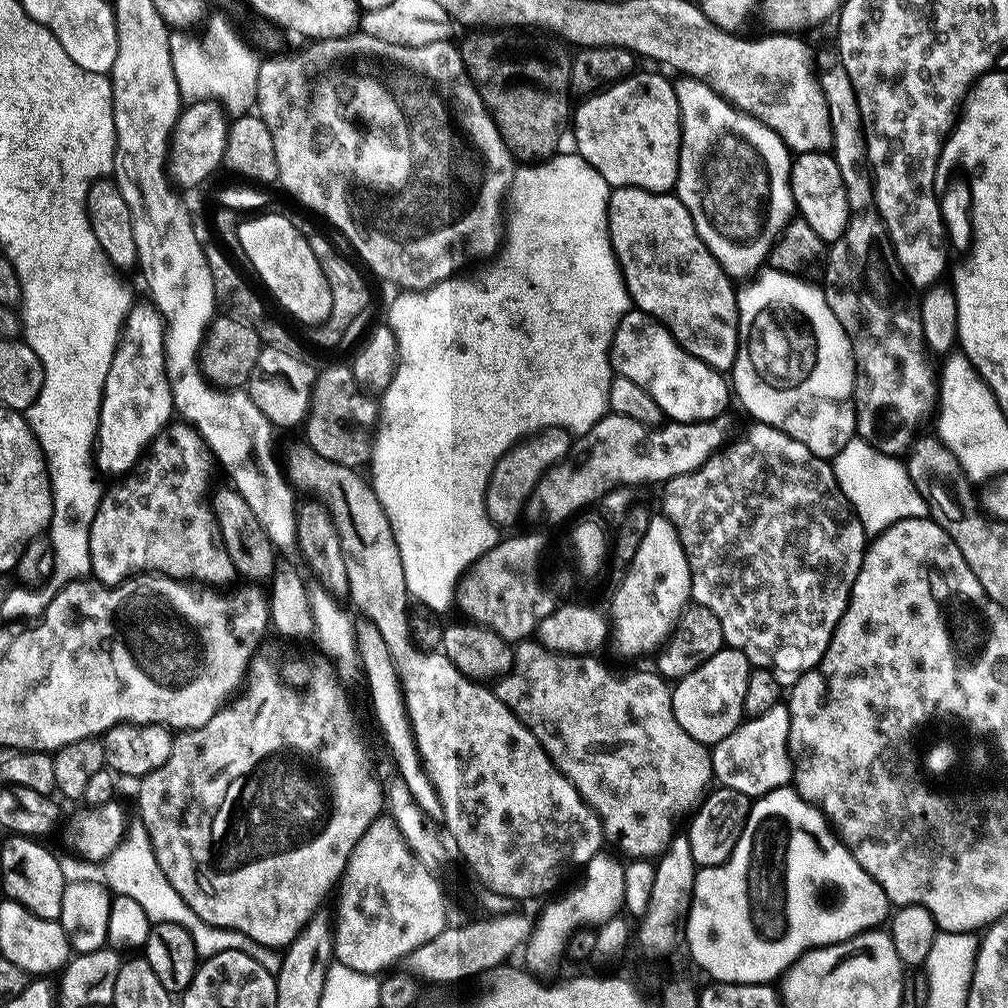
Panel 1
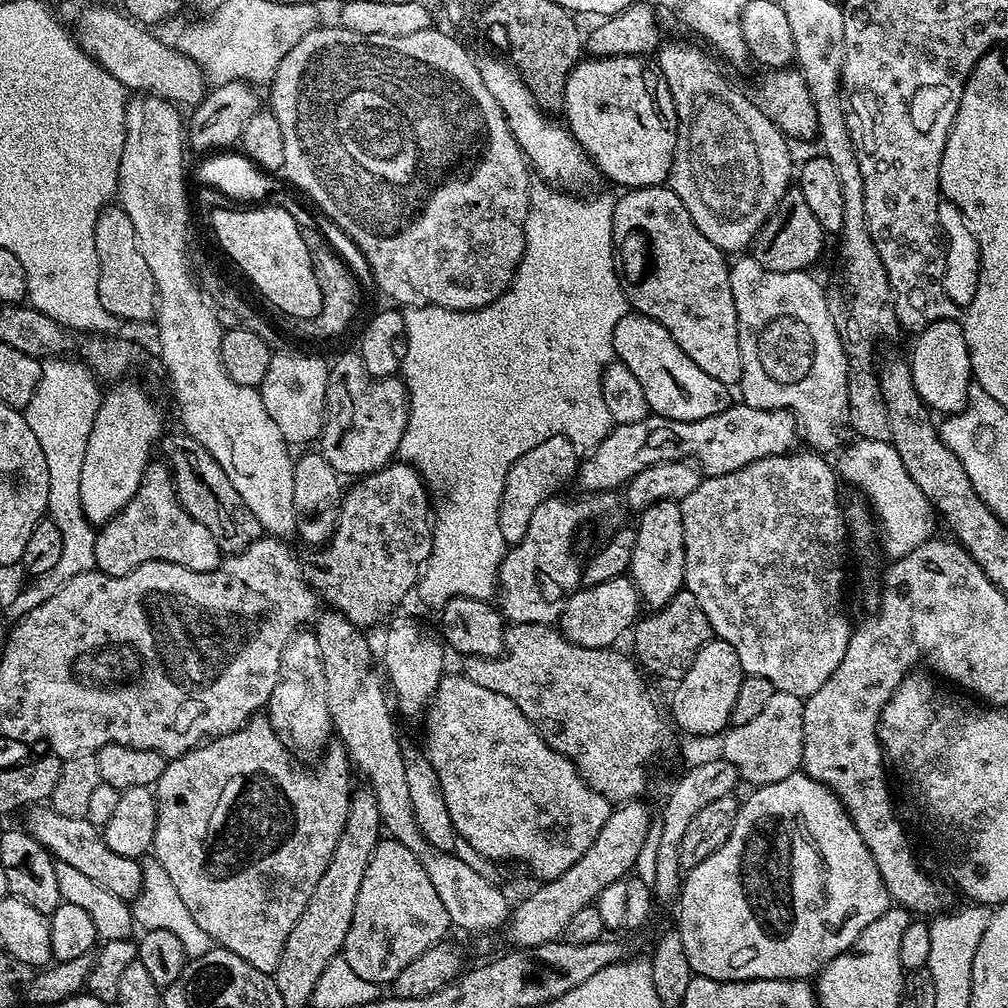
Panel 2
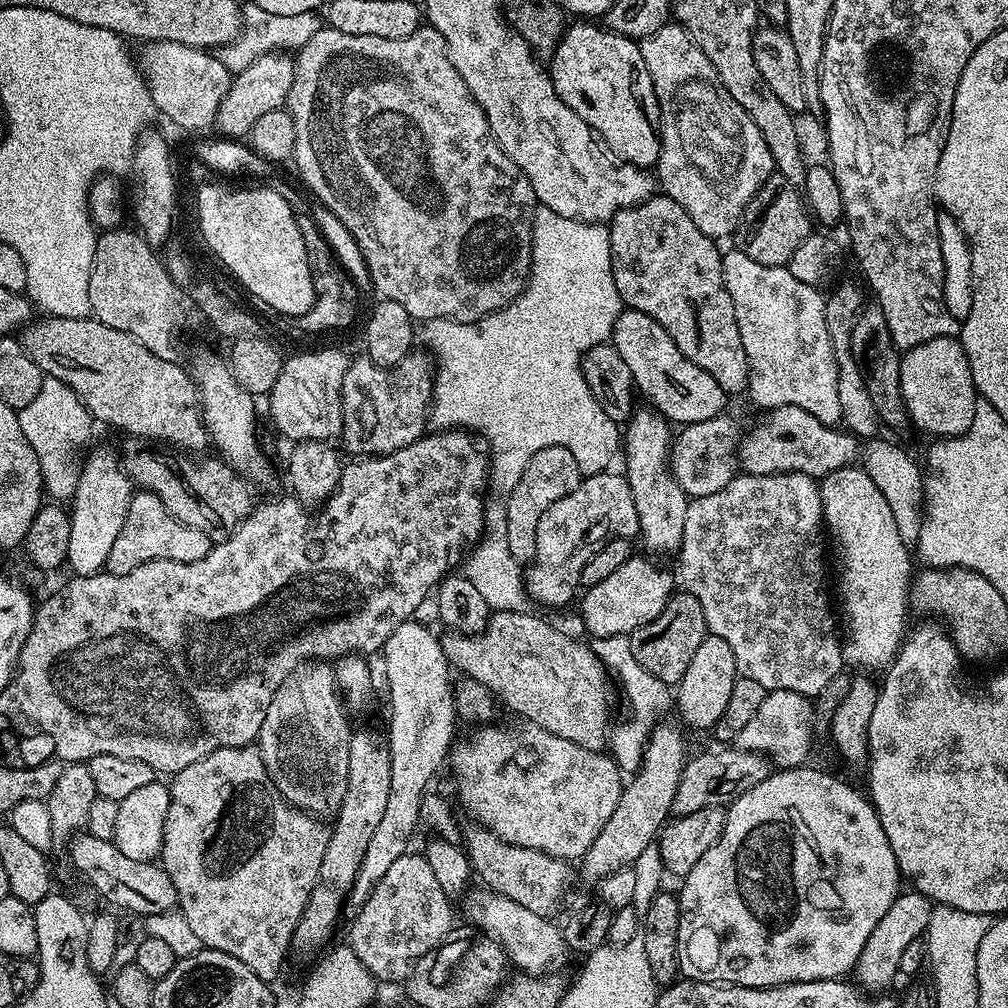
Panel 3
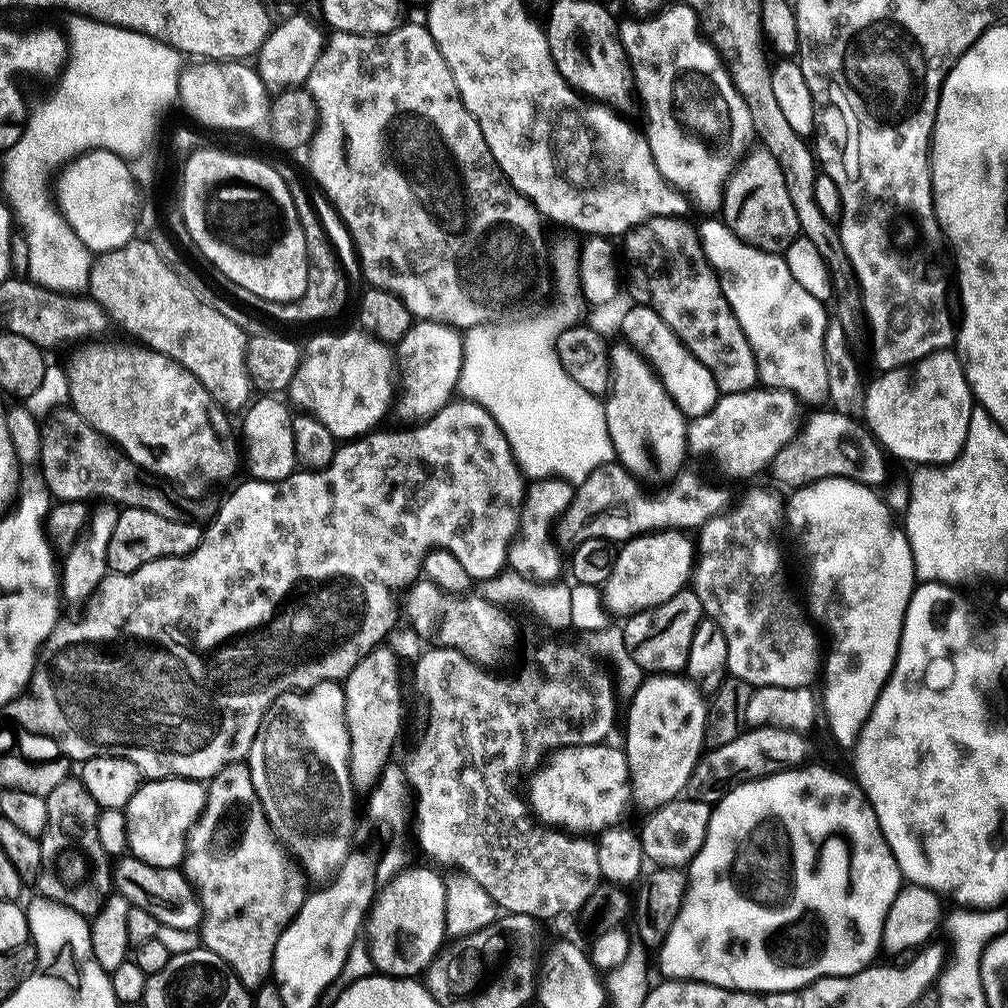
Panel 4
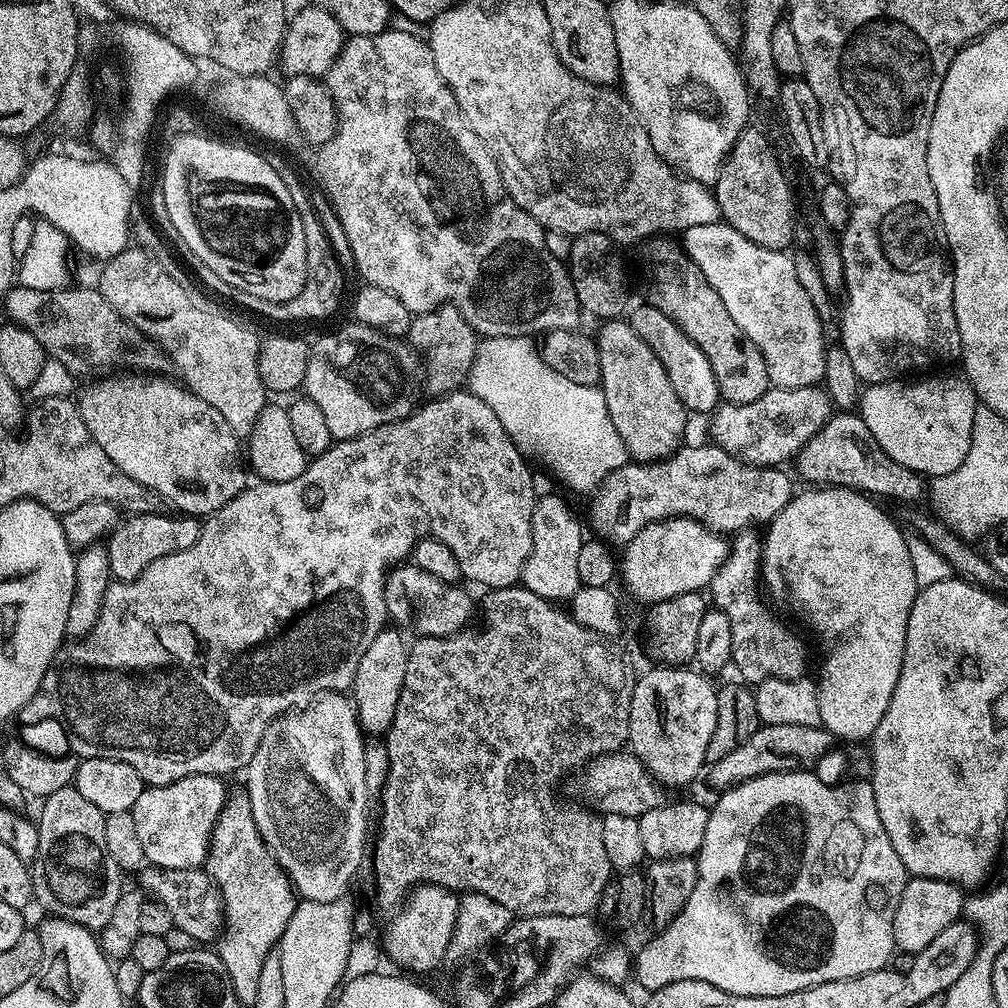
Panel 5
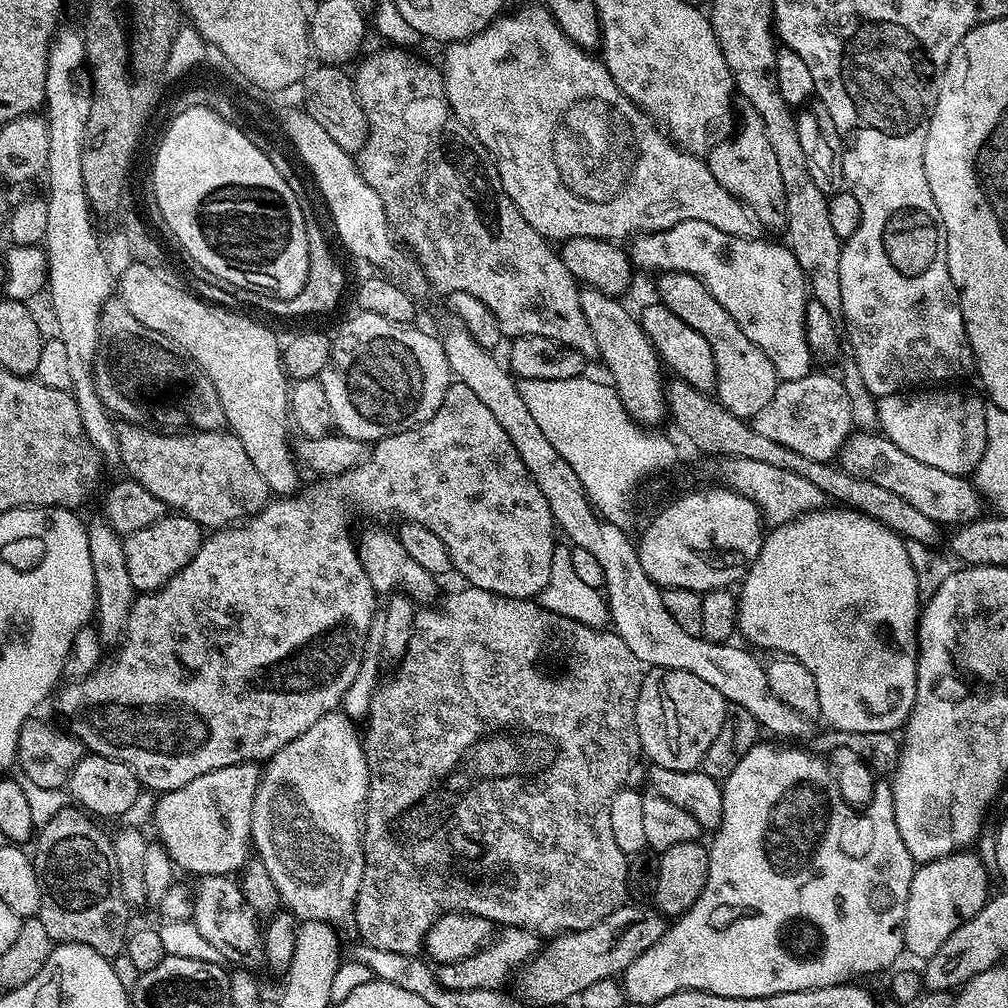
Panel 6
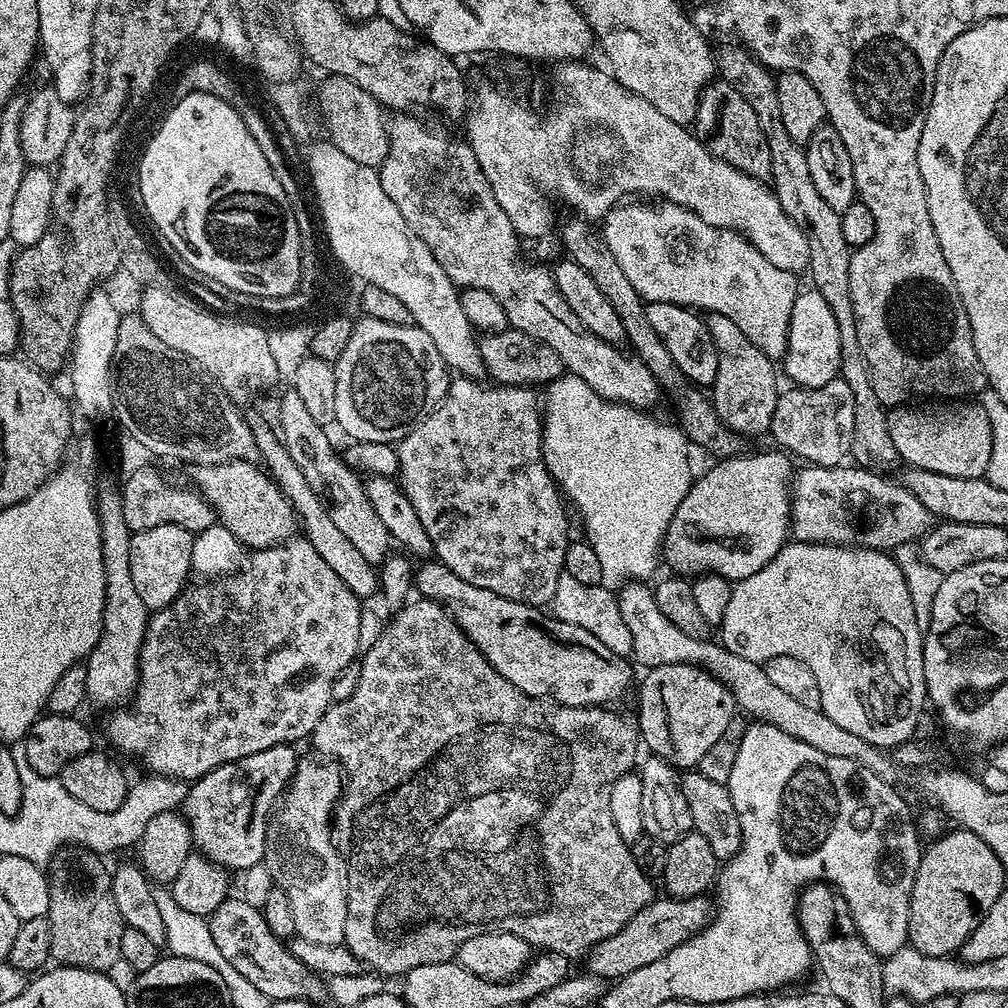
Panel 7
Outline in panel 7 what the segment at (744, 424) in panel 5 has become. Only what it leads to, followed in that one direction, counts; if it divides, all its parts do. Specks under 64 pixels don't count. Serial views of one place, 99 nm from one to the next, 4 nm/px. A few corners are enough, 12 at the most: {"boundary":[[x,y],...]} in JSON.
{"boundary":[[842,379],[781,391],[770,436],[817,468],[849,459]]}

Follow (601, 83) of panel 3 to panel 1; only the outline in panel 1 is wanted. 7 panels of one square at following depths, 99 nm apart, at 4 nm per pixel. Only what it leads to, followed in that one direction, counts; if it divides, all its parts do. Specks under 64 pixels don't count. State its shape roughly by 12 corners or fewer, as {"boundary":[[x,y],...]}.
{"boundary":[[633,71],[574,108],[575,151],[612,188],[672,192],[676,85]]}

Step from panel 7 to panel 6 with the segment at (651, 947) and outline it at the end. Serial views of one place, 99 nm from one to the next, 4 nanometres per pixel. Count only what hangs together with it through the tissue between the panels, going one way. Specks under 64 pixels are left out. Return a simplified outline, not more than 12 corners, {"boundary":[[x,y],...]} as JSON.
{"boundary":[[625,903],[553,936],[519,973],[521,1001],[560,1004],[619,977],[666,918]]}

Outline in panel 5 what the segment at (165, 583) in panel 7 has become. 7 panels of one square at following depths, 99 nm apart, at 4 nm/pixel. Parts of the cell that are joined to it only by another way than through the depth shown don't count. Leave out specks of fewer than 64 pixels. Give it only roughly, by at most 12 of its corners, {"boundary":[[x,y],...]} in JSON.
{"boundary":[[138,512],[106,540],[116,580],[198,542],[199,519]]}

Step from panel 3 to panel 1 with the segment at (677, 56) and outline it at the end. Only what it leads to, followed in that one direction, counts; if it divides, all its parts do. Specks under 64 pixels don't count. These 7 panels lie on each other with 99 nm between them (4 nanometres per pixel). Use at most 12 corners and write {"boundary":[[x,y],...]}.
{"boundary":[[675,81],[674,194],[733,278],[793,219],[783,138]]}

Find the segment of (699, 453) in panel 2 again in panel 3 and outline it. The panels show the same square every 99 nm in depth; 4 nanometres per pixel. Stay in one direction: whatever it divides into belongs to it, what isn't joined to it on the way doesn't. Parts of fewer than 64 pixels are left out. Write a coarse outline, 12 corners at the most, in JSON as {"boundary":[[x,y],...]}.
{"boundary":[[784,404],[743,433],[747,475],[823,478],[858,460],[857,437]]}

